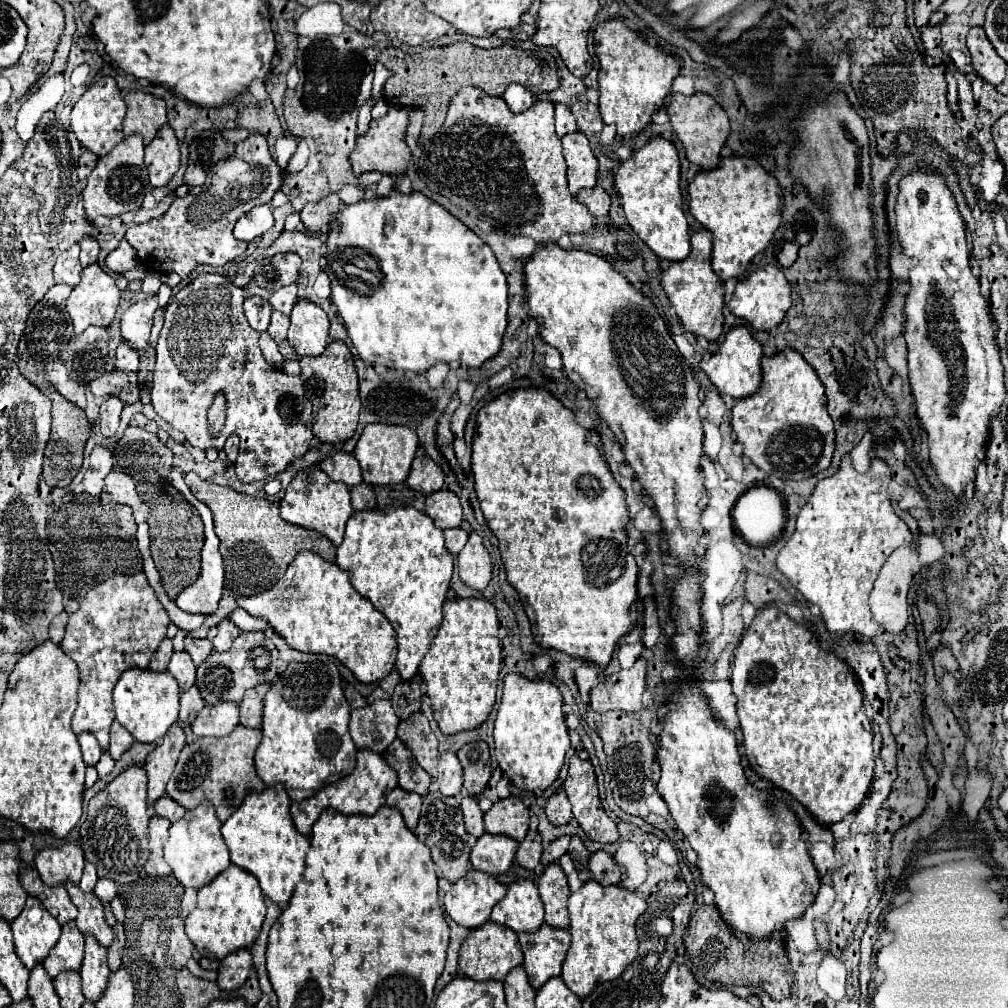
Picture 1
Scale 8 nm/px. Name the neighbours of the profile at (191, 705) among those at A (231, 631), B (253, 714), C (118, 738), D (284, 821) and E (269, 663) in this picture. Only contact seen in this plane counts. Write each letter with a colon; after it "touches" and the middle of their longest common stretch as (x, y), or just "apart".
A: apart
B: apart
C: apart
D: apart
E: touches (200, 694)

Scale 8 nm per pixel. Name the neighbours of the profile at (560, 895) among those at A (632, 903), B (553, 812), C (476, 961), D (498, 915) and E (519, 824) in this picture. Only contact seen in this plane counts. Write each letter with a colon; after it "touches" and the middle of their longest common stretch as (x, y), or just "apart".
A: touches (567, 910)
B: apart
C: apart
D: touches (541, 900)
E: apart

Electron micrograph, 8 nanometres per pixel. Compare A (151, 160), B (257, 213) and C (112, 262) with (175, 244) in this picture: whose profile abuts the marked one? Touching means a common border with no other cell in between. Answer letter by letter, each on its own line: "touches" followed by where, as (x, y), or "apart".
A: apart
B: touches (240, 216)
C: touches (134, 249)

